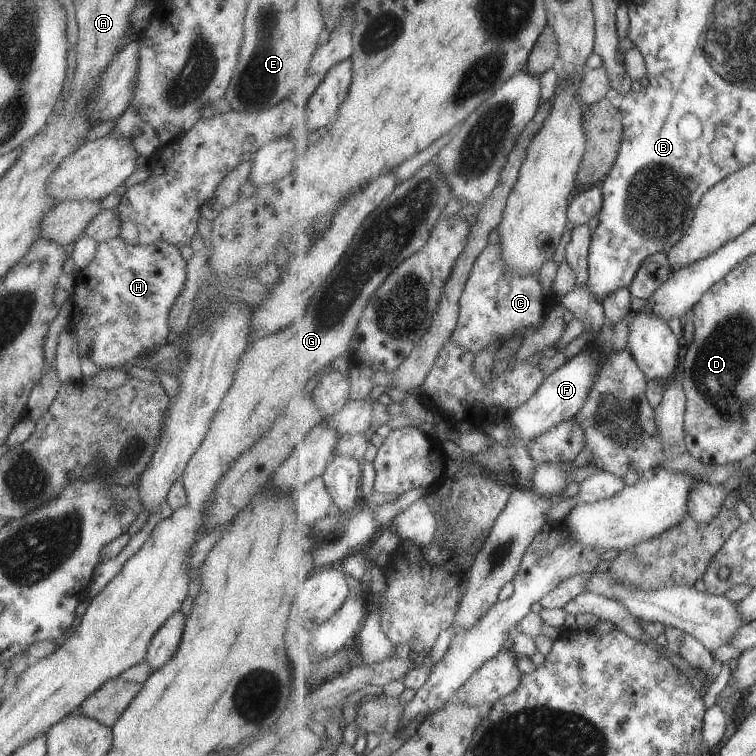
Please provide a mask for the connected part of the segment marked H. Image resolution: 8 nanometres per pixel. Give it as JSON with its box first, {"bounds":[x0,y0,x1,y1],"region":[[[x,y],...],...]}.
{"bounds":[69,237,186,369],"region":[[[119,237],[98,242],[95,256],[91,258],[91,262],[89,262],[84,269],[74,272],[74,290],[70,295],[72,309],[69,315],[69,324],[72,327],[73,333],[75,333],[74,350],[76,350],[78,356],[81,358],[89,358],[89,360],[92,360],[102,369],[124,369],[140,357],[145,357],[147,354],[151,354],[155,346],[163,345],[163,342],[171,337],[171,332],[168,329],[169,326],[167,326],[167,314],[169,314],[169,308],[173,306],[175,298],[177,298],[177,296],[179,296],[179,292],[183,290],[186,264],[185,260],[181,258],[179,250],[177,250],[173,244],[167,244],[167,242],[163,242],[163,240],[157,240],[157,242],[146,244],[145,246],[127,244],[125,240],[121,240]]]}

